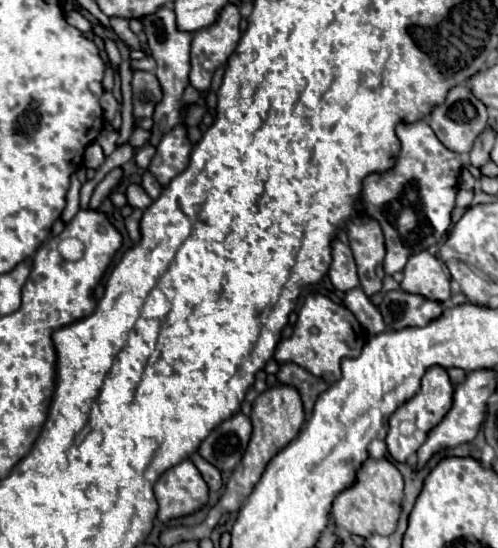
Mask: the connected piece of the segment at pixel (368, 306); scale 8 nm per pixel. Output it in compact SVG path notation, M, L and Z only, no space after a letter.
M352 288L352 290L348 290L346 296L344 296L344 304L346 304L346 308L356 316L356 320L368 330L370 336L386 330L386 324L384 324L380 312L378 312L376 306L370 302L370 298L362 292L362 288Z

